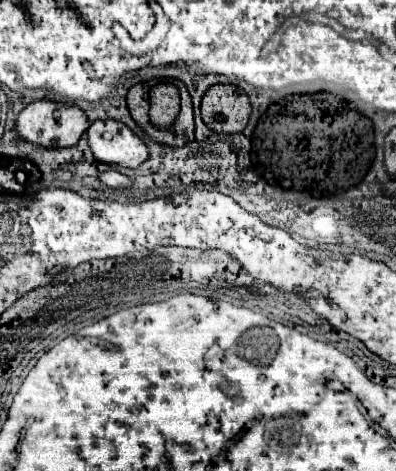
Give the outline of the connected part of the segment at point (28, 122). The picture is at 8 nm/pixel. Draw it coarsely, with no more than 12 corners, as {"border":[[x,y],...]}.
{"border":[[35,100],[19,136],[45,148],[75,146],[89,120],[79,106]]}

